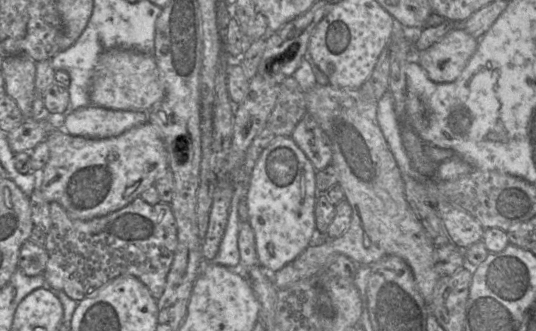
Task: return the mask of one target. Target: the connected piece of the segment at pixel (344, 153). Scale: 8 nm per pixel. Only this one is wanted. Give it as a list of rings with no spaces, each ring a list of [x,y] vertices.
[[[317,84],[305,92],[305,100],[307,112],[315,118],[330,140],[331,164],[337,170],[338,184],[344,192],[344,199],[352,208],[351,222],[341,236],[328,239],[318,246],[308,246],[296,259],[272,273],[272,282],[278,289],[282,289],[300,279],[317,276],[323,269],[328,268],[336,255],[345,255],[356,264],[372,264],[385,256],[394,255],[410,266],[419,293],[426,303],[429,303],[440,278],[434,263],[435,245],[407,202],[402,173],[377,121],[378,102],[363,96],[360,88],[341,89],[330,84]]]

